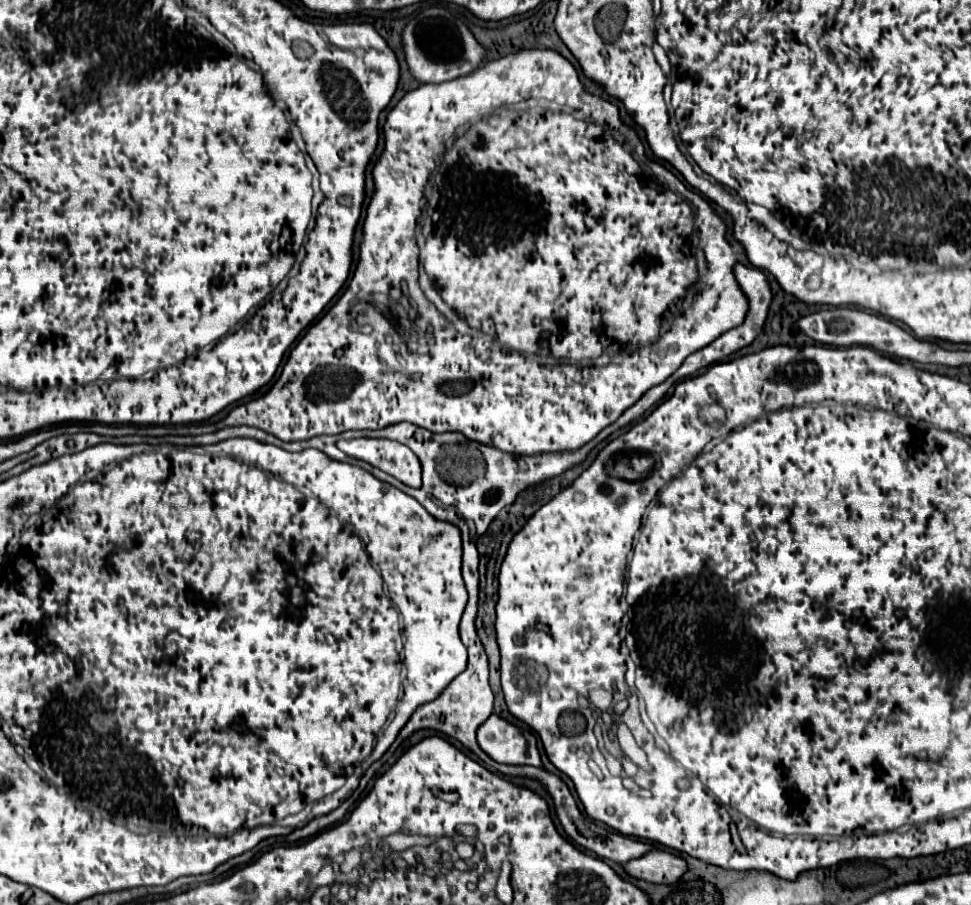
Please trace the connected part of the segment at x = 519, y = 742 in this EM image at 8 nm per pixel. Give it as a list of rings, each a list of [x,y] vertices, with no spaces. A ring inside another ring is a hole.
[[[492,714],[480,726],[478,744],[496,762],[540,766],[540,752],[534,734],[498,714]]]

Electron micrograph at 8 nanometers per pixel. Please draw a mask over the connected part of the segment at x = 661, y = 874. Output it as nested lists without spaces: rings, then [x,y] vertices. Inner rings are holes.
[[[652,848],[642,858],[624,864],[624,868],[634,878],[642,878],[654,884],[672,884],[682,878],[684,870],[688,870],[688,862],[672,852]]]

